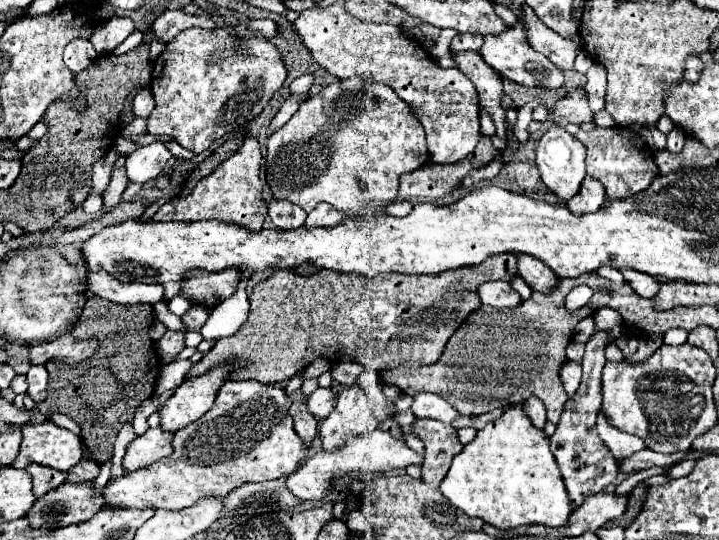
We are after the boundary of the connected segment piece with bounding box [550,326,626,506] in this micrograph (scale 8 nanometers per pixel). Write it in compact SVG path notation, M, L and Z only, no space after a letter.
M614 326L610 330L596 330L592 334L592 338L586 342L586 352L584 352L584 360L582 360L582 368L584 368L582 384L580 384L578 392L574 394L574 398L568 398L568 402L562 410L558 428L556 428L554 436L550 438L550 448L554 452L558 466L560 466L566 490L570 494L570 502L574 506L580 506L586 496L604 490L618 476L618 464L616 464L612 452L606 448L606 444L598 438L598 432L594 426L596 426L600 404L602 404L600 376L602 376L602 368L606 364L604 348L608 342L614 342L620 336L626 336L626 328Z

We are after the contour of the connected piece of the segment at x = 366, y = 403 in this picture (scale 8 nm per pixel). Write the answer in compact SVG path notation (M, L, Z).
M358 384L342 386L342 390L336 392L336 400L338 400L336 408L332 410L332 414L320 426L320 440L322 440L322 446L326 450L332 450L332 448L340 446L348 436L366 434L366 432L372 432L376 428L376 418L374 418L374 412L372 412L374 402Z

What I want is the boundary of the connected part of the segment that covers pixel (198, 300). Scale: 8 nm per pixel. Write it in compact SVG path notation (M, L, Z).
M190 270L190 274L182 278L182 294L188 300L194 300L194 304L214 308L236 292L238 282L238 270L222 270L216 274L206 274L206 270Z

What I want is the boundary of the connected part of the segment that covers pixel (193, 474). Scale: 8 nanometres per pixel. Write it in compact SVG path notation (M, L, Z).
M228 380L214 406L190 426L174 432L174 452L142 470L110 480L102 496L108 508L180 510L204 496L226 496L244 482L266 482L292 474L306 458L288 414L290 398L278 386Z

